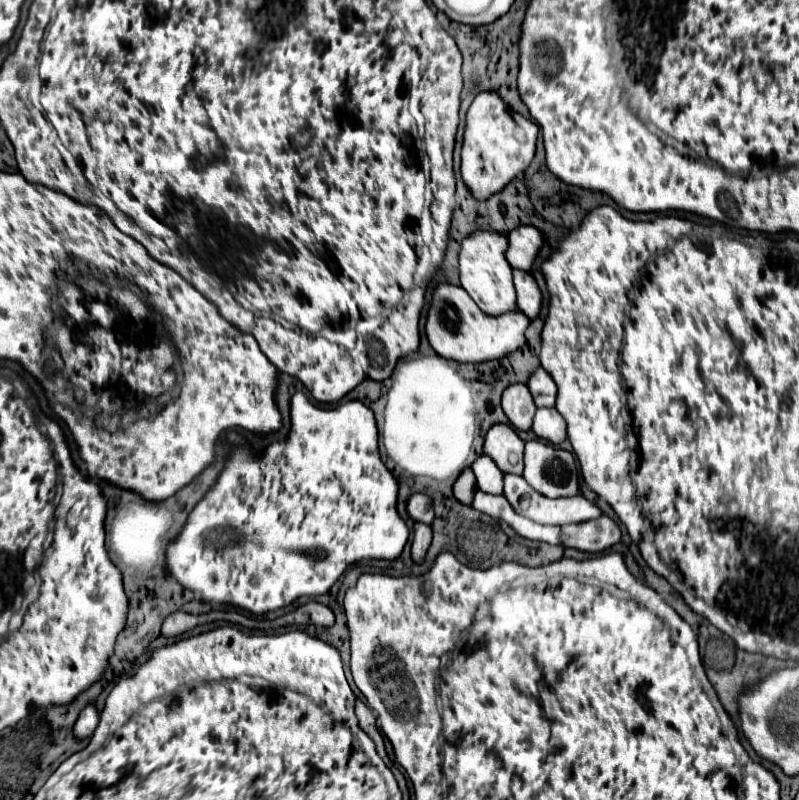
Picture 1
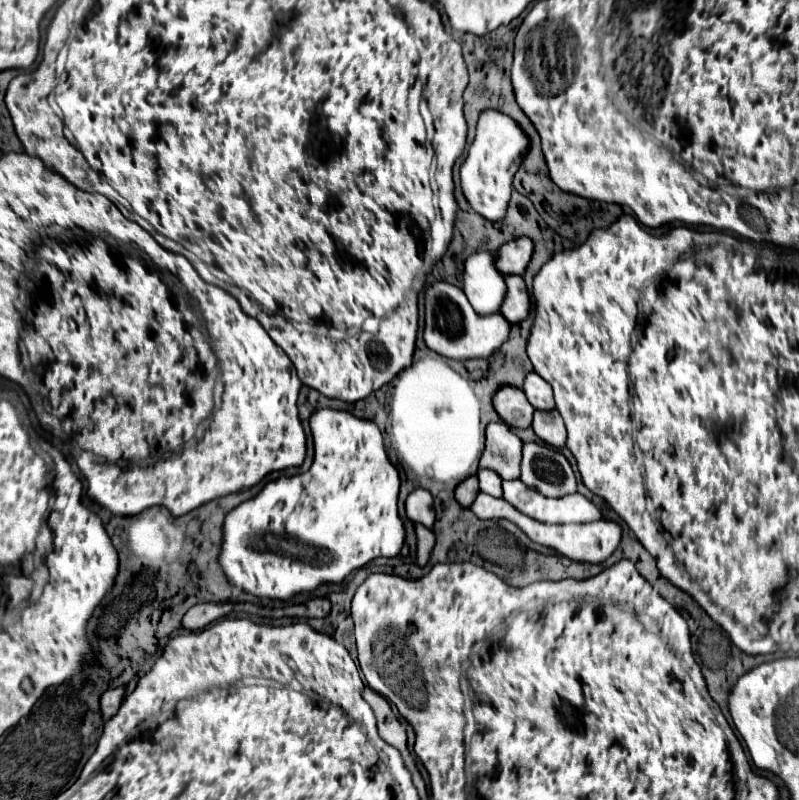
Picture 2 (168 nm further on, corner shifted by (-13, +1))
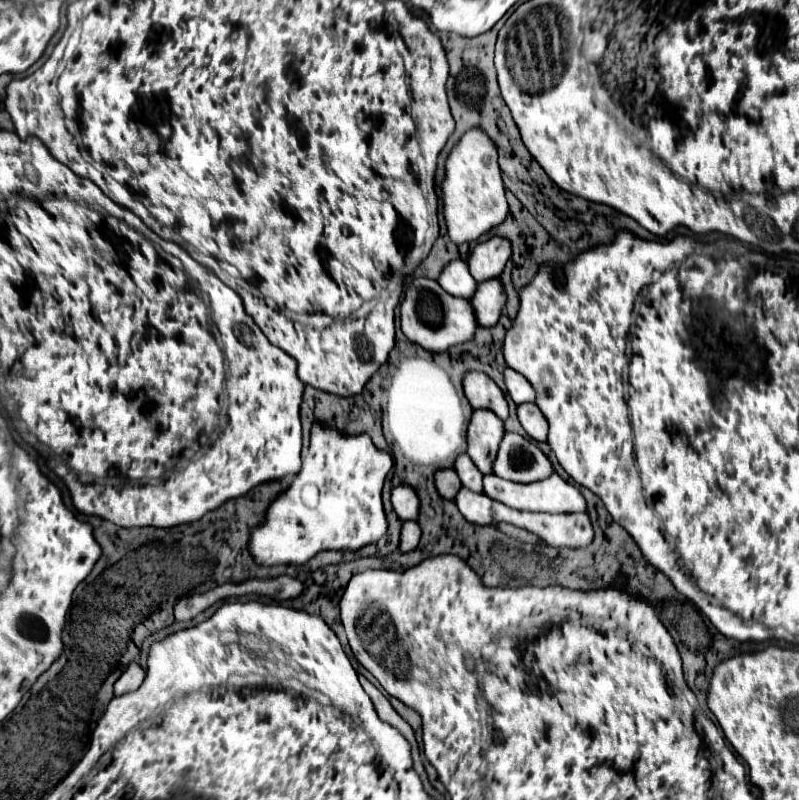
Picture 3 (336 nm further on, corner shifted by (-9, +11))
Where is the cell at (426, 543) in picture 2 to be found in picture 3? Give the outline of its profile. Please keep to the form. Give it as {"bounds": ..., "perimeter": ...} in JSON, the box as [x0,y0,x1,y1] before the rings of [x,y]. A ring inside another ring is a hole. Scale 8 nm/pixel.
{"bounds":[400,521,420,553],"perimeter":[[[404,521],[400,535],[400,551],[408,553],[420,543],[420,525],[416,521]]]}

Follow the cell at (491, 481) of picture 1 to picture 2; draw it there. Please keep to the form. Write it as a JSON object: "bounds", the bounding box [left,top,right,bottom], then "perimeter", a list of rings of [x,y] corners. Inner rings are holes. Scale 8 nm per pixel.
{"bounds":[476,469,502,497],"perimeter":[[[478,469],[476,477],[478,477],[478,485],[480,485],[482,493],[492,495],[492,497],[502,495],[502,489],[500,489],[502,481],[500,481],[500,477],[496,477],[496,473],[492,473],[490,469]]]}

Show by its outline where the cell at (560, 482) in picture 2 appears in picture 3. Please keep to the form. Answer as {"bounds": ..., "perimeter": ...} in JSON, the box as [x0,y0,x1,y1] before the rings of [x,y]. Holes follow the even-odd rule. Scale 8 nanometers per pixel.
{"bounds":[494,433,552,483],"perimeter":[[[518,433],[504,435],[498,457],[494,461],[494,475],[516,483],[534,483],[548,479],[552,473],[552,461],[542,453],[534,439],[522,437]]]}

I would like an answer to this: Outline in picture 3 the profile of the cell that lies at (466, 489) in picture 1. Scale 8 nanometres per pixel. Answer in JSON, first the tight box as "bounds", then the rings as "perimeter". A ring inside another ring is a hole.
{"bounds":[436,469,462,499],"perimeter":[[[440,469],[436,473],[436,487],[438,487],[442,497],[454,499],[458,495],[458,491],[462,489],[462,483],[460,483],[460,479],[458,479],[454,469]]]}

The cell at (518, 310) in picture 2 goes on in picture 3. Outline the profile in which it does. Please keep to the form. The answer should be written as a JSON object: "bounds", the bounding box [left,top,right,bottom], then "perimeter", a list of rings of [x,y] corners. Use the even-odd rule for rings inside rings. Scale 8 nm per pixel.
{"bounds":[470,277,506,327],"perimeter":[[[500,277],[480,283],[478,291],[470,301],[476,309],[476,317],[482,327],[496,325],[502,315],[502,309],[506,307],[506,291]]]}

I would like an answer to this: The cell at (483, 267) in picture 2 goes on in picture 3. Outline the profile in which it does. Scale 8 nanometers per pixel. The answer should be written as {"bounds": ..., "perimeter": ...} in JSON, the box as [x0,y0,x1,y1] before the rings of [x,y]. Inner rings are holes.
{"bounds":[438,259,476,299],"perimeter":[[[454,259],[448,263],[438,277],[438,283],[456,297],[470,299],[476,293],[476,279],[472,279],[472,273],[468,271],[468,259]]]}

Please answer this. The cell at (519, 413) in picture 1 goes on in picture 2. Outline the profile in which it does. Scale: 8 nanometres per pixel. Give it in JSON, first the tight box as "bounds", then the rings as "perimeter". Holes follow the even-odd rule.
{"bounds":[492,387,532,429],"perimeter":[[[500,387],[492,395],[494,411],[500,415],[500,419],[510,427],[526,429],[532,423],[532,405],[528,405],[524,391],[516,387]]]}

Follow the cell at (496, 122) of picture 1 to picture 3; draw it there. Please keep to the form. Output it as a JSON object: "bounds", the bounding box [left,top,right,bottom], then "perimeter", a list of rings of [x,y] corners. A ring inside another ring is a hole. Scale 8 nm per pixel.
{"bounds":[442,127,508,243],"perimeter":[[[480,127],[466,131],[448,155],[446,177],[442,183],[442,201],[448,233],[454,243],[470,243],[504,221],[508,213],[508,203],[498,165],[498,151],[492,139],[488,139],[488,135],[480,131]]]}

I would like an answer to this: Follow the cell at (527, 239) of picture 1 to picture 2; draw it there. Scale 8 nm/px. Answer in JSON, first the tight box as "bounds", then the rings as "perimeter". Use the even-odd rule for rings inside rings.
{"bounds":[496,237,532,275],"perimeter":[[[520,237],[520,241],[508,241],[496,251],[496,269],[502,275],[522,275],[532,259],[532,241]]]}

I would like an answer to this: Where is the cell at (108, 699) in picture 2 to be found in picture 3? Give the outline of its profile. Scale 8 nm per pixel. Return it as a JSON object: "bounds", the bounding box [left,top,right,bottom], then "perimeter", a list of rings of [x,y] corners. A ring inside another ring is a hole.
{"bounds":[114,663,144,695],"perimeter":[[[130,663],[128,669],[120,675],[120,679],[114,683],[114,695],[124,695],[130,691],[136,691],[144,679],[144,671],[138,663]]]}

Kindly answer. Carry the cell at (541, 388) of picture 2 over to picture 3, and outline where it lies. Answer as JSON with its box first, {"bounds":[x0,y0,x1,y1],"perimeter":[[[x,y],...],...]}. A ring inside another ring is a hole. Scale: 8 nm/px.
{"bounds":[504,367,536,405],"perimeter":[[[508,367],[504,375],[506,375],[506,391],[516,405],[536,401],[536,389],[528,383],[528,379],[524,379],[524,375],[520,375],[520,371],[512,371]]]}

